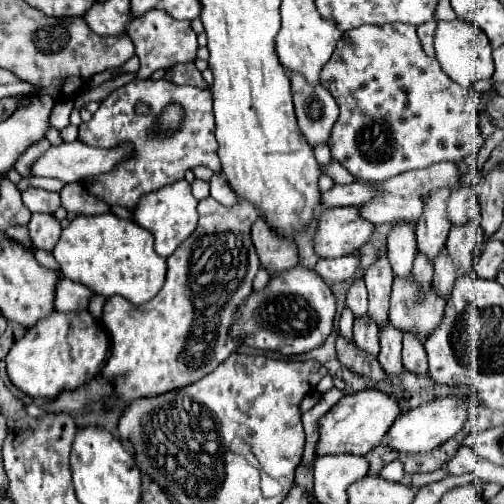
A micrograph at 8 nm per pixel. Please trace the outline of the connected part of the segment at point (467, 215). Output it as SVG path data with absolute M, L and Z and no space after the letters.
M461 185L459 189L451 191L447 213L453 227L461 227L479 219L479 201L471 185Z

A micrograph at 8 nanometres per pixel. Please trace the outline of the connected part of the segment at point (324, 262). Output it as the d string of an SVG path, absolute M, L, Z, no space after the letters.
M341 257L341 259L319 259L315 265L315 271L329 283L337 285L343 281L349 281L355 271L359 269L359 257Z

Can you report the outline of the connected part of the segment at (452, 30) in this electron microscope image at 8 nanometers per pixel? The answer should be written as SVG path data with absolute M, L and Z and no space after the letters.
M439 21L435 31L435 57L441 65L441 69L451 77L455 83L459 83L463 89L469 91L469 95L475 95L473 85L481 79L491 79L495 65L491 57L491 45L485 33L477 29L477 25L469 25L469 21Z

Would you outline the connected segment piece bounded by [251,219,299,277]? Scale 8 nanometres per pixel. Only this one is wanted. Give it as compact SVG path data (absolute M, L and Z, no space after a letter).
M257 219L251 227L251 239L259 257L259 263L273 277L277 273L289 271L297 265L297 247L291 239L277 237L263 219Z

